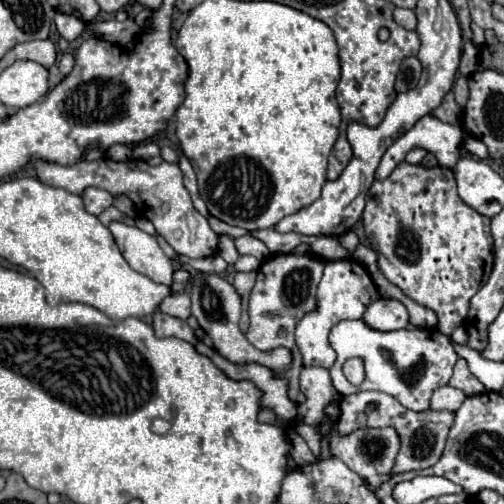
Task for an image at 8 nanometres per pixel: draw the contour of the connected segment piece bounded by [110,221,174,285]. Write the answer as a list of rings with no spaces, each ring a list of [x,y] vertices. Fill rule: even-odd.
[[[118,221],[110,225],[110,231],[114,235],[120,253],[134,271],[146,275],[156,283],[172,285],[174,277],[172,261],[164,255],[164,251],[160,249],[160,245],[152,235],[140,231],[138,227],[130,227]]]

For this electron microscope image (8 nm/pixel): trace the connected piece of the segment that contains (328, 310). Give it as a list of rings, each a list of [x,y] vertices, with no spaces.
[[[350,259],[344,261],[328,261],[324,269],[324,277],[318,285],[318,295],[316,295],[316,309],[306,313],[296,327],[296,345],[302,353],[304,367],[332,367],[336,361],[336,353],[328,343],[328,333],[330,329],[342,321],[342,319],[360,319],[368,305],[376,301],[380,295],[376,291],[374,281],[370,279],[368,271],[364,265],[354,263]]]

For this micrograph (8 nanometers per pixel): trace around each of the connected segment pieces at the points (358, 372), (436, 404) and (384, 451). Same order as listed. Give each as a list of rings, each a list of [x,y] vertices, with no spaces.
[[[352,357],[344,363],[344,375],[352,385],[360,385],[366,377],[364,373],[364,361],[360,361],[360,357]]]
[[[444,385],[444,387],[436,389],[436,393],[432,393],[430,407],[434,411],[456,411],[464,403],[464,399],[466,399],[466,395],[460,389]]]
[[[386,427],[386,429],[358,429],[358,431],[350,433],[348,437],[340,437],[336,433],[336,429],[332,429],[332,433],[330,433],[332,455],[342,459],[354,473],[358,473],[366,481],[368,489],[376,489],[384,481],[390,479],[390,471],[392,471],[398,449],[400,449],[400,439],[398,439],[396,431],[390,427]]]

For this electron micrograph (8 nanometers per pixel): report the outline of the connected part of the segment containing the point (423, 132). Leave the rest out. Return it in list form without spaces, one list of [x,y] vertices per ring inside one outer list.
[[[426,115],[384,153],[376,169],[376,179],[382,181],[384,177],[390,177],[396,165],[404,161],[406,153],[418,147],[426,149],[428,153],[434,153],[440,167],[452,169],[460,159],[460,143],[462,143],[460,125],[448,125],[432,115]]]

